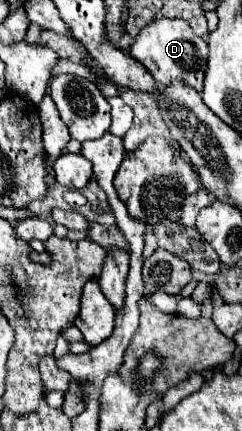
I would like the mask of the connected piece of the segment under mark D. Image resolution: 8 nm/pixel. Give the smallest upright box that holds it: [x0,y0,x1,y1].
[129,18,207,92]

